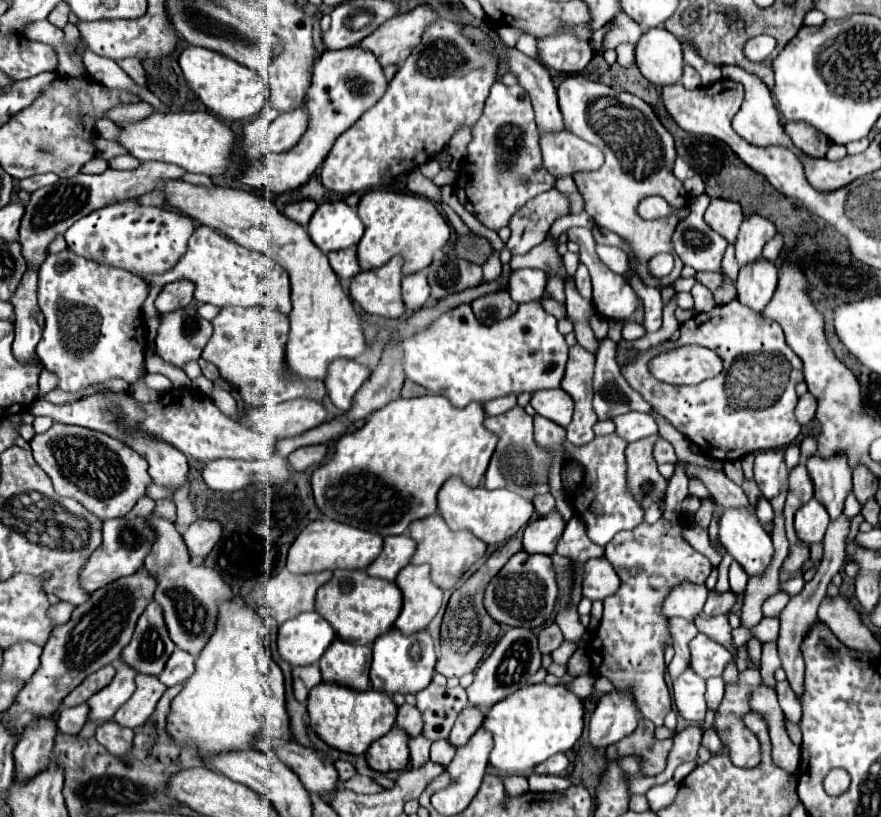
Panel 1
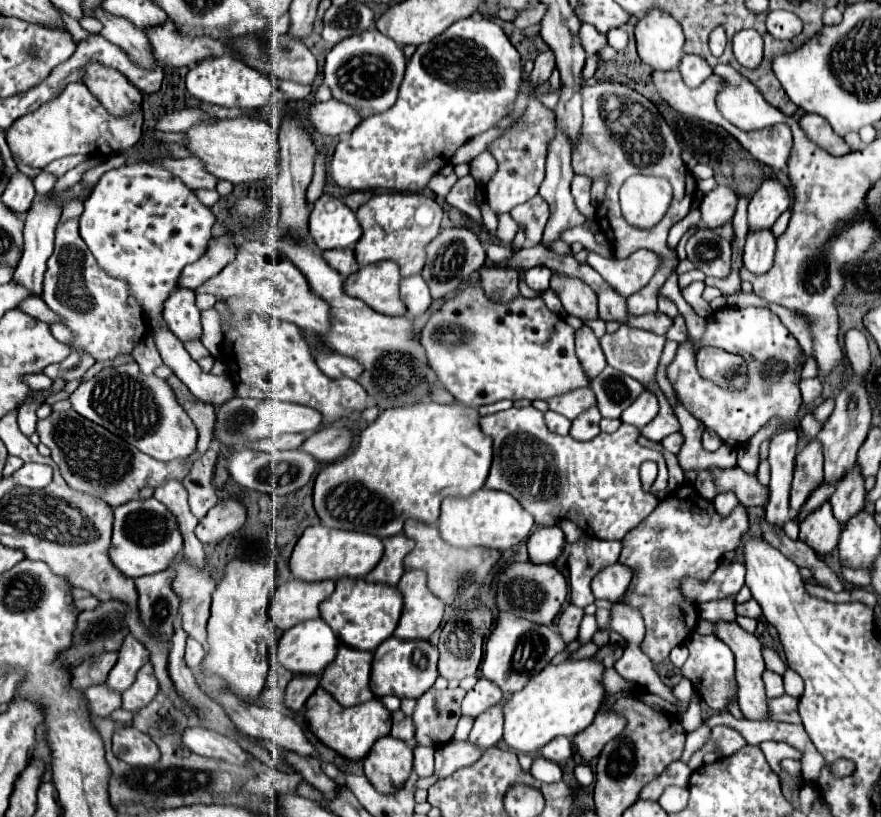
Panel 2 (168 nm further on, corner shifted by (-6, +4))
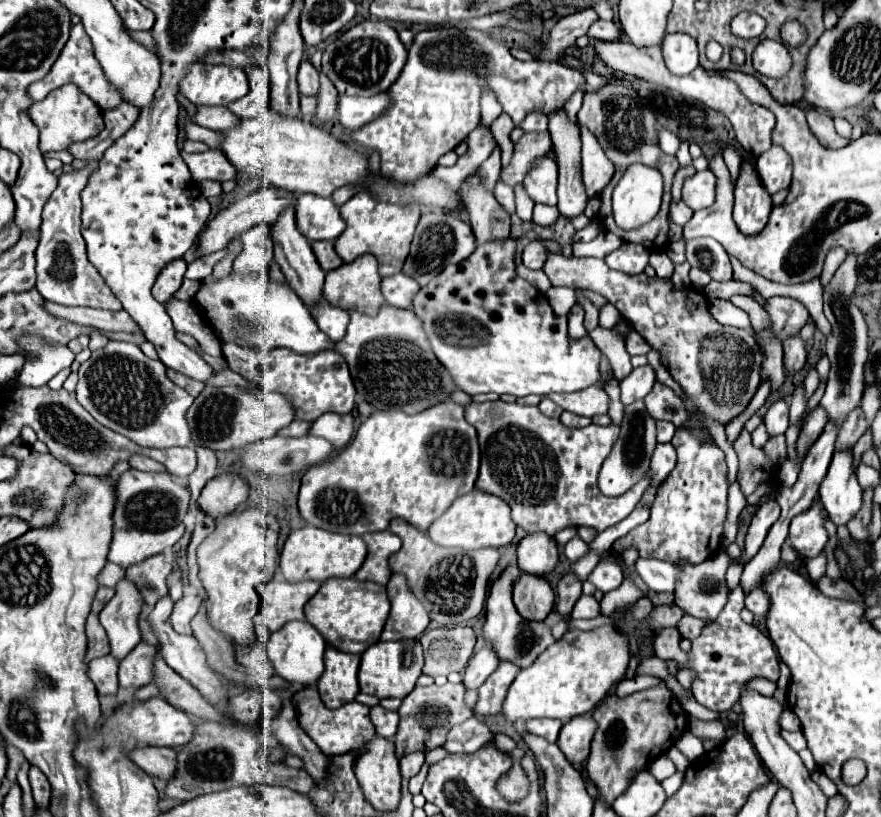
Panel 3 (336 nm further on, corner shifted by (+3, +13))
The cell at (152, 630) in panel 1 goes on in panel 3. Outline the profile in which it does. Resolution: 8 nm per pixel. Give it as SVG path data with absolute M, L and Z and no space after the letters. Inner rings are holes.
M163 554L151 556L143 560L141 564L129 566L125 578L133 582L141 596L145 606L155 606L163 596L167 596L167 574L171 574L171 564L163 558Z

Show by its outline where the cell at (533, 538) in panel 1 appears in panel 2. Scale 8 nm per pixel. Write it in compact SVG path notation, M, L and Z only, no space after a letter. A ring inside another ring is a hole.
M558 527L538 529L528 537L528 557L536 565L554 563L566 547L564 533Z

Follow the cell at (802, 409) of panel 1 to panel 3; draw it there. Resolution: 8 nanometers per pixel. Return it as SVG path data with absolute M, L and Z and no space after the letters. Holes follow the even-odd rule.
M799 336L787 338L783 342L783 352L785 352L785 368L787 372L801 372L805 368L807 362L807 350L805 350L805 342Z

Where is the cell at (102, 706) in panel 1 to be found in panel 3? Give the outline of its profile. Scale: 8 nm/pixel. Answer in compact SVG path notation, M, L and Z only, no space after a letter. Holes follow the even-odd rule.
M121 580L115 590L113 600L101 610L99 620L109 636L111 654L123 660L141 642L137 620L143 610L143 598L127 580Z

